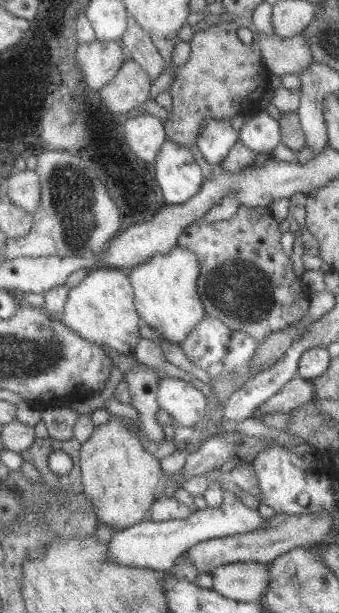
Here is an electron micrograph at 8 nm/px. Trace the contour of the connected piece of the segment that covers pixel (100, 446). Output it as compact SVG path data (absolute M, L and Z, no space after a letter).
M112 415L107 423L96 426L93 435L80 447L79 461L83 492L95 506L98 523L117 531L143 522L157 498L165 473L159 459L145 450L138 435L131 434L119 416Z

